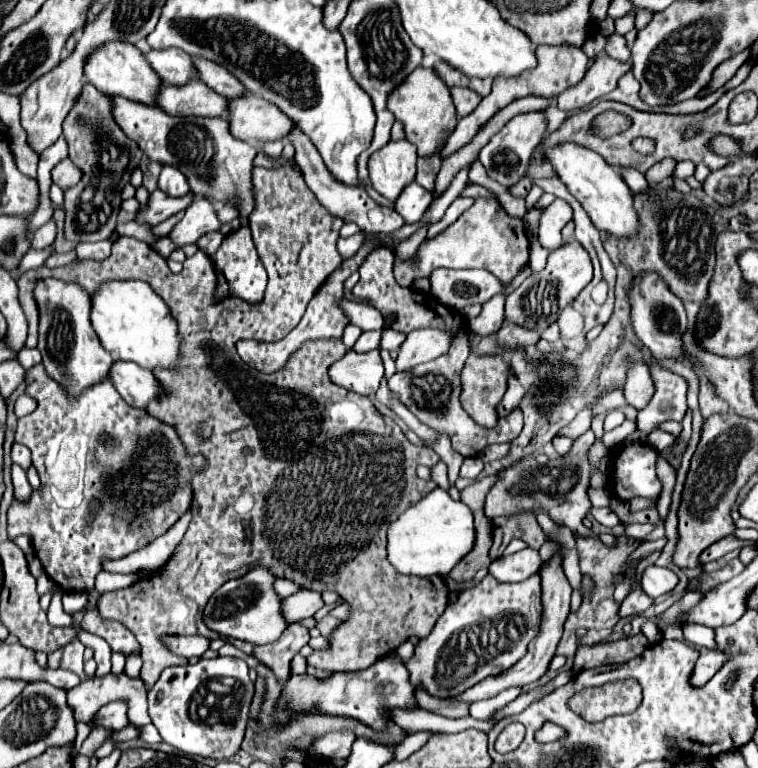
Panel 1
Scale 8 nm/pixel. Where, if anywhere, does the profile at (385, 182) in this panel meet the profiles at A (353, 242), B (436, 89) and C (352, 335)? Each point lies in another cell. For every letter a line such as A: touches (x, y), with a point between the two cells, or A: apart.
A: apart
B: touches (413, 145)
C: apart

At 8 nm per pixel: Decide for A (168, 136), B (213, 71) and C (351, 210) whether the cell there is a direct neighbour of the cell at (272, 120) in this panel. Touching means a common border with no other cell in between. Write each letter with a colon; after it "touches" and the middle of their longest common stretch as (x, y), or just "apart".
A: touches (235, 136)
B: touches (237, 96)
C: touches (288, 132)

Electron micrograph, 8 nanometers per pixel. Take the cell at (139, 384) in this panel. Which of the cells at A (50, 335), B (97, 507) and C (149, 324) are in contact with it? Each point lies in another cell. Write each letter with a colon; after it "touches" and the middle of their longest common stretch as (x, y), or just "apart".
A: touches (110, 367)
B: touches (122, 397)
C: touches (134, 362)

